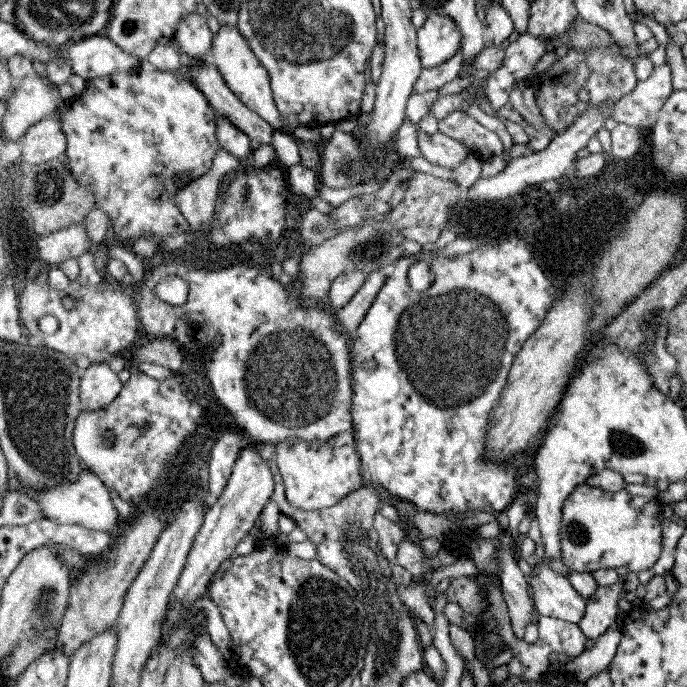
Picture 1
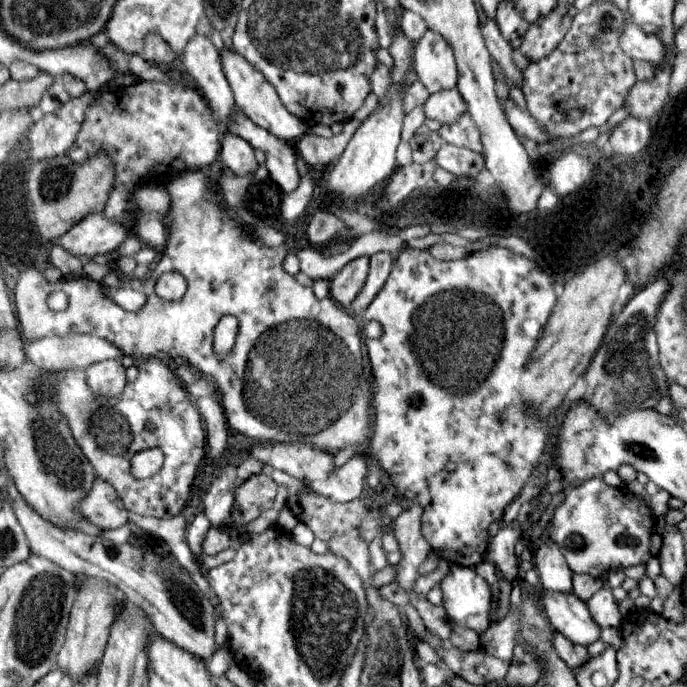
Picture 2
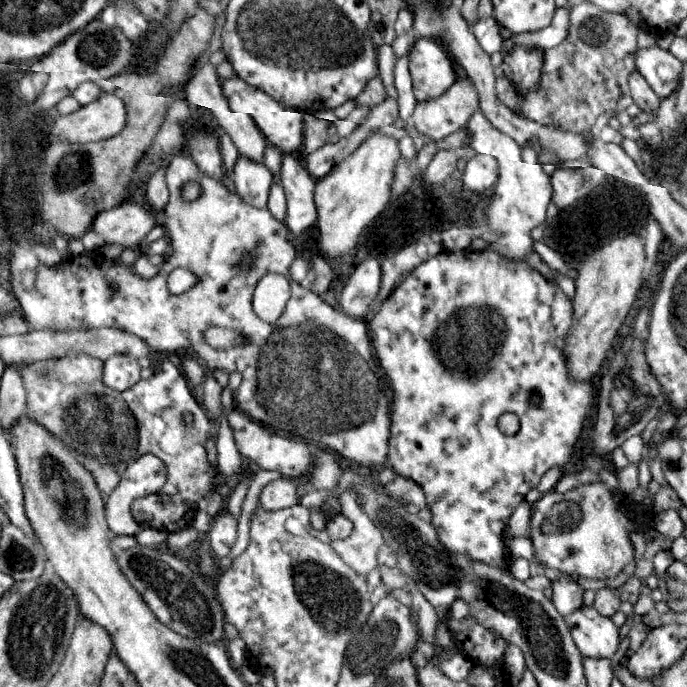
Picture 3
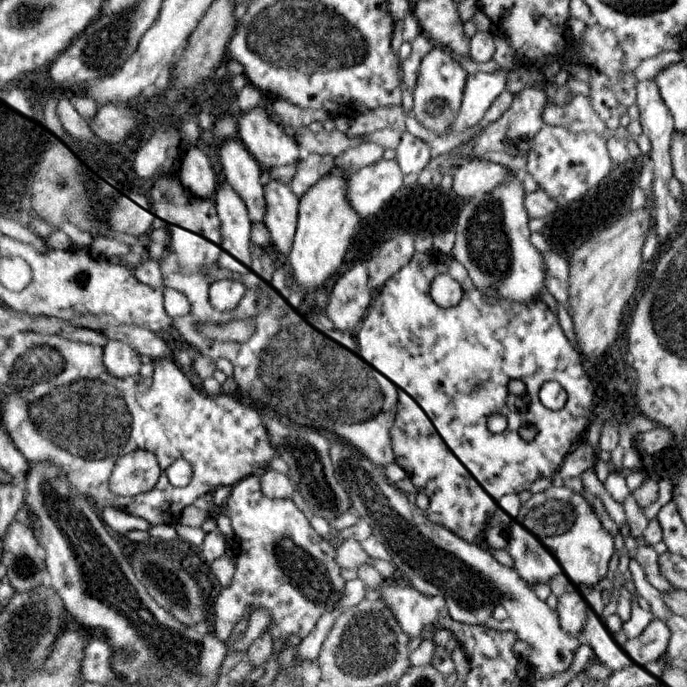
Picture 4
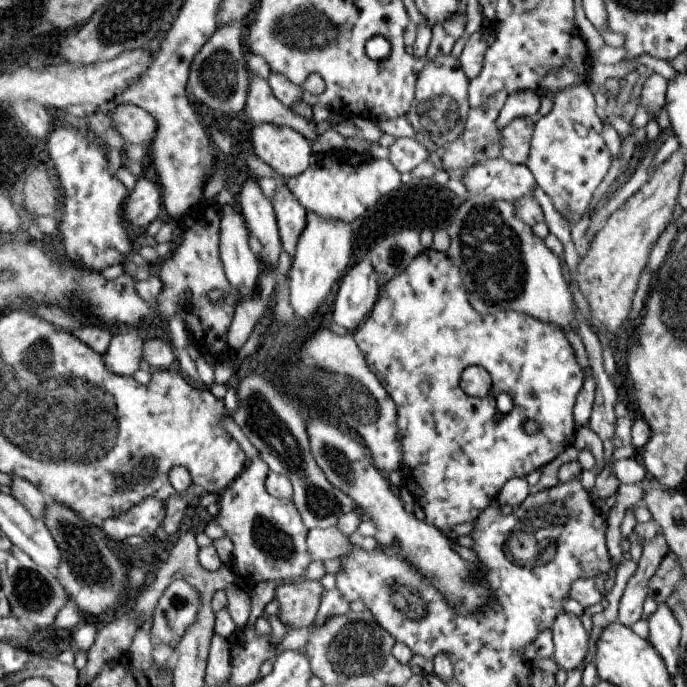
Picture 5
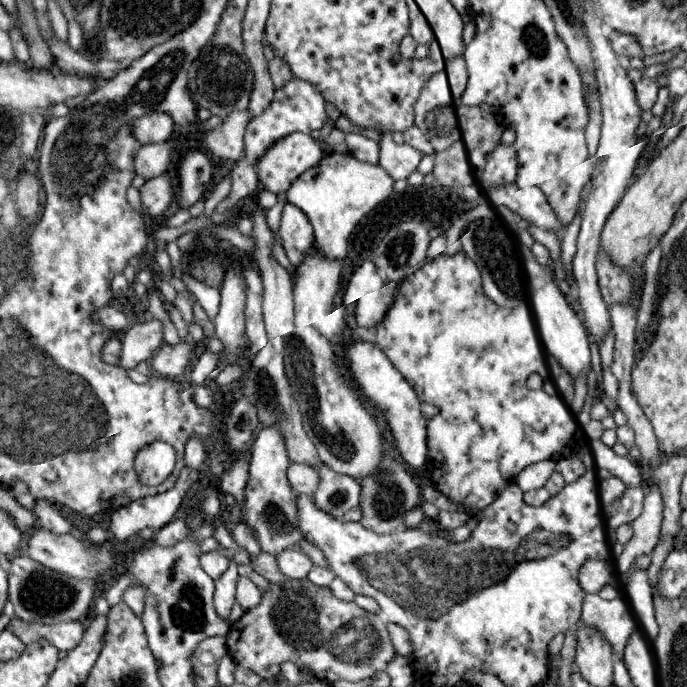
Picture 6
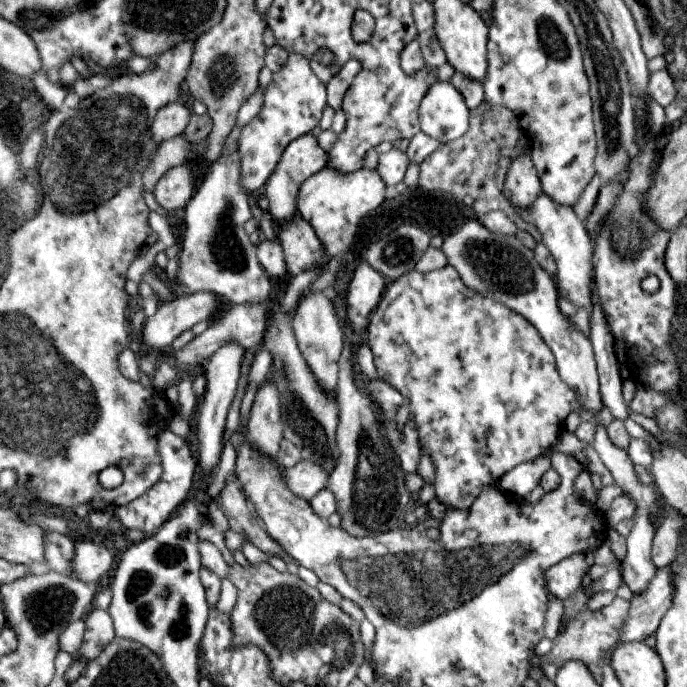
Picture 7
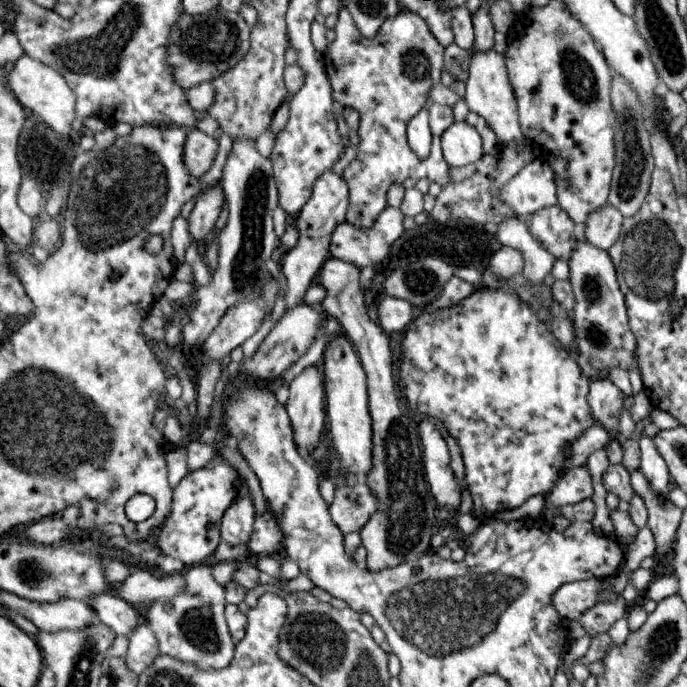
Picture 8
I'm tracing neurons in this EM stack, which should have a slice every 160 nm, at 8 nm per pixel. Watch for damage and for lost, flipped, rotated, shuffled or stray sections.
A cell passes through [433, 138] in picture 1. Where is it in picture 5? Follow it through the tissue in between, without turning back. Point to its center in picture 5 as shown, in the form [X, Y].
[497, 179]

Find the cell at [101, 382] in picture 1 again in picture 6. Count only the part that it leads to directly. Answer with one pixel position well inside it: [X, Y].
[139, 343]

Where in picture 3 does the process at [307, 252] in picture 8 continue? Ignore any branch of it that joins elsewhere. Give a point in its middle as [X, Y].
[281, 124]

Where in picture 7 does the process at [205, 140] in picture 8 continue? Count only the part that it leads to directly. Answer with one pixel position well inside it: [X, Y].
[171, 121]

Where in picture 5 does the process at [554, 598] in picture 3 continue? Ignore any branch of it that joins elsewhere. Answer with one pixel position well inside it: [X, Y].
[570, 639]

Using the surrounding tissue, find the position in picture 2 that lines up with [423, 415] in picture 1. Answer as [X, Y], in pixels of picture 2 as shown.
[426, 410]

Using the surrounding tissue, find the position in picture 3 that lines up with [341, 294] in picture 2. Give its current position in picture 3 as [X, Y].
[348, 300]

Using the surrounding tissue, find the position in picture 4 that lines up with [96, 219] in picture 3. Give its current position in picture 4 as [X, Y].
[89, 214]

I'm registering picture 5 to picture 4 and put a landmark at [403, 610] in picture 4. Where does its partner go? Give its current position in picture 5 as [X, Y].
[399, 615]

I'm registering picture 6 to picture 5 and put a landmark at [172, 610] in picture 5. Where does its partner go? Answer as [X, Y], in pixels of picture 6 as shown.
[182, 606]

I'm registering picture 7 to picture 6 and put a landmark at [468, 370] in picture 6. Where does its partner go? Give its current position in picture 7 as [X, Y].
[449, 377]

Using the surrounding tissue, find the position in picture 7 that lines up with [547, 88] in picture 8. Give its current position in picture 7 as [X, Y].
[529, 64]

